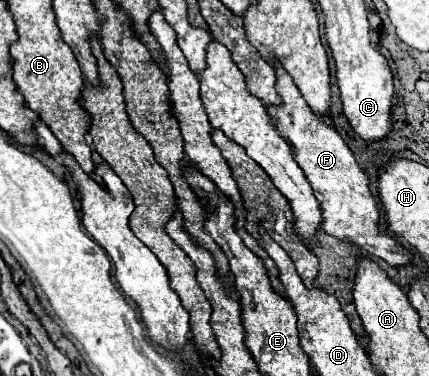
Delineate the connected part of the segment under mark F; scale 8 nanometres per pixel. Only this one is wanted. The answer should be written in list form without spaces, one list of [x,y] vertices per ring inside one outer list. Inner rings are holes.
[[[274,60],[274,70],[278,76],[276,92],[282,98],[282,104],[278,106],[266,106],[266,112],[270,116],[270,122],[278,130],[278,134],[290,144],[294,160],[304,170],[304,176],[308,178],[316,200],[322,206],[322,228],[342,240],[350,240],[358,244],[368,254],[374,254],[382,260],[386,260],[390,266],[402,266],[410,262],[410,254],[398,246],[390,236],[384,236],[378,232],[378,206],[370,192],[368,176],[362,172],[358,162],[354,160],[350,148],[342,140],[342,136],[330,126],[326,116],[318,116],[312,112],[312,108],[302,98],[300,90],[296,88],[294,80],[278,60]]]

